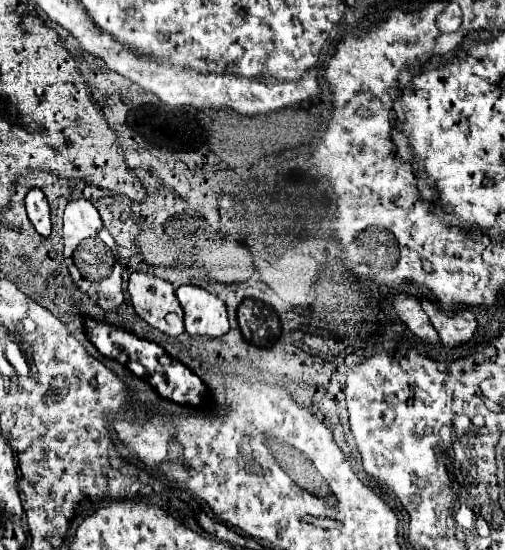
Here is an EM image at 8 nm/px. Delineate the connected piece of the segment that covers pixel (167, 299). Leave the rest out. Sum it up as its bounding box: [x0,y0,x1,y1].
[128,271,184,337]

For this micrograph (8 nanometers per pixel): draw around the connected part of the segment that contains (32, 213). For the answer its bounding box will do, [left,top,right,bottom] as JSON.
[24,187,50,237]

